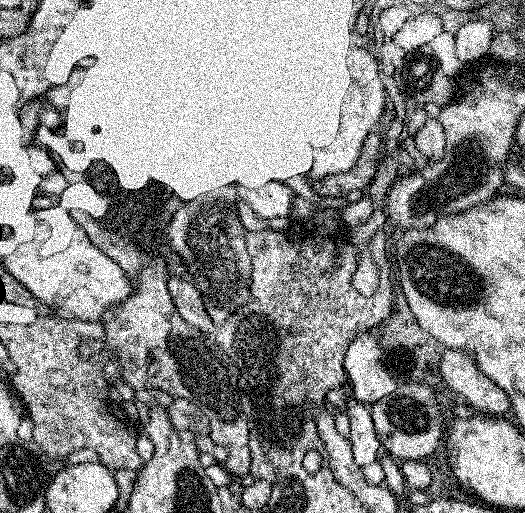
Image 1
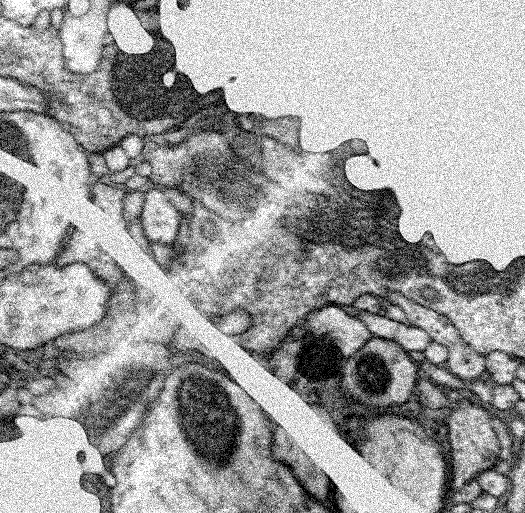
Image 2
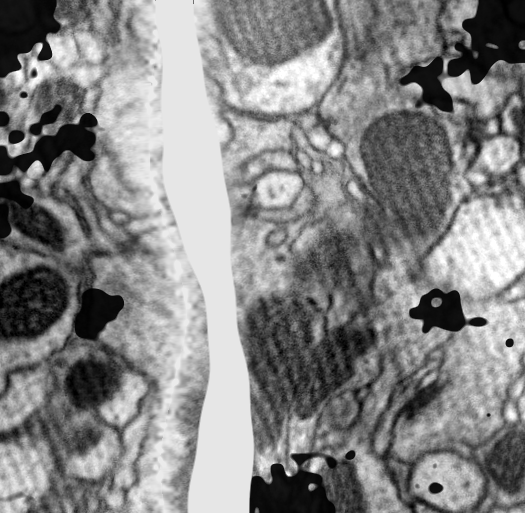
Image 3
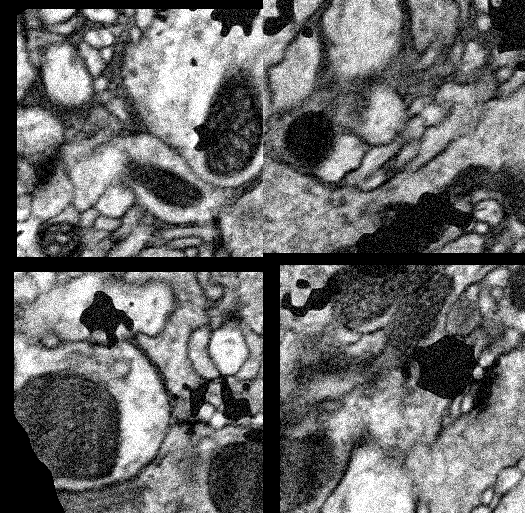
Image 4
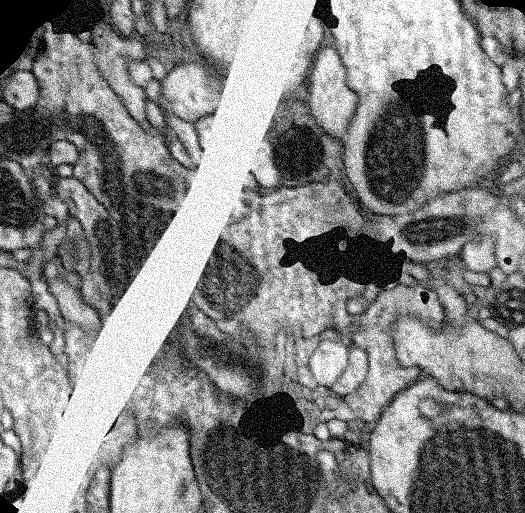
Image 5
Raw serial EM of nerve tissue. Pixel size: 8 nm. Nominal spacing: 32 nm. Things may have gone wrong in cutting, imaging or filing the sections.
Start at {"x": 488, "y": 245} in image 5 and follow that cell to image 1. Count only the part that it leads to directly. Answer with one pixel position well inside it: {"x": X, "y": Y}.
{"x": 430, "y": 139}

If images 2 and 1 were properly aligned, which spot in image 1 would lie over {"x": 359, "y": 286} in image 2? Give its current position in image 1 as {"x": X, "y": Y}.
{"x": 319, "y": 388}

